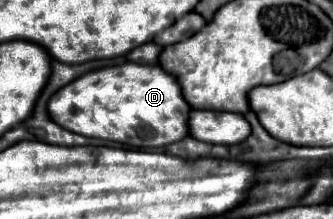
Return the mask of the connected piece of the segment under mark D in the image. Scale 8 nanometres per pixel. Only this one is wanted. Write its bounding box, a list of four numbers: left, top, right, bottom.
[47,61,191,149]

